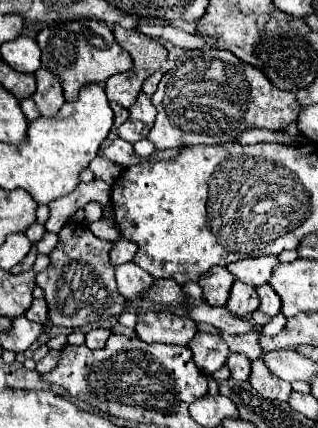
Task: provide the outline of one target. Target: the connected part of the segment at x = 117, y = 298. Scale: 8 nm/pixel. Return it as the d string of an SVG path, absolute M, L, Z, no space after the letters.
M66 222L58 232L58 244L50 252L50 266L36 276L36 284L44 290L48 304L48 320L54 326L80 328L120 316L126 300L118 294L114 266L108 260L112 244L96 238L84 222Z

